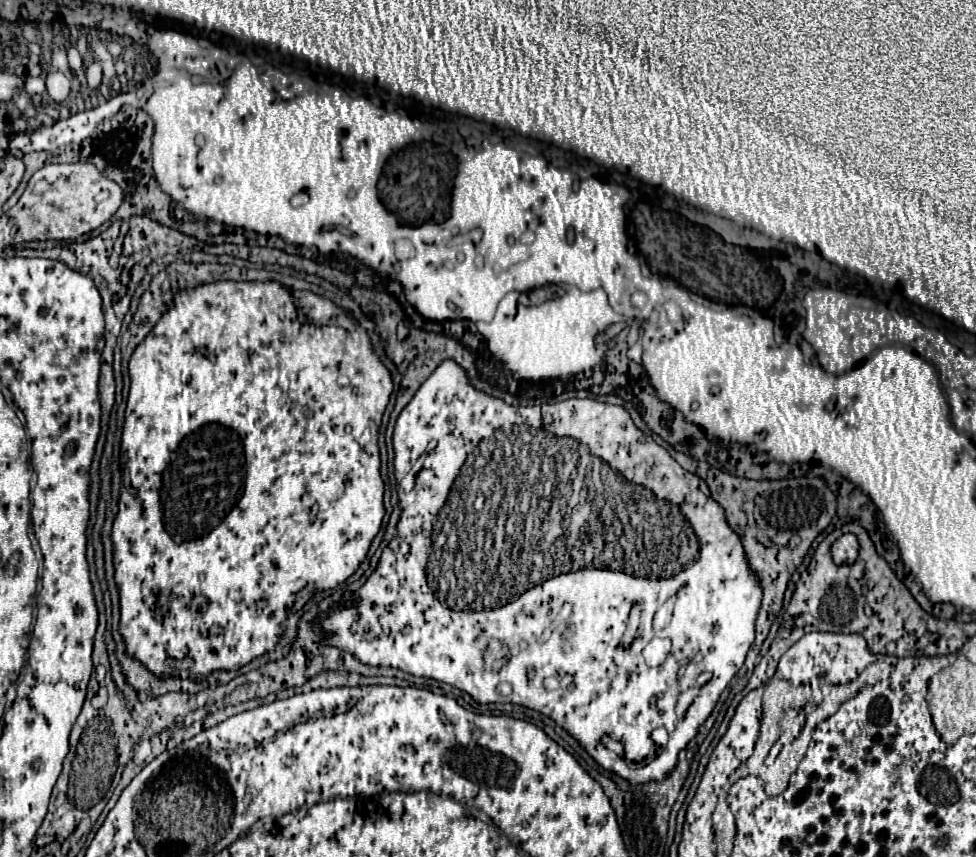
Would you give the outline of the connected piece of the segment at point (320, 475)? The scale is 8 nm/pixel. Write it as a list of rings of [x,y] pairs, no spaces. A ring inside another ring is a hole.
[[[234,280],[200,284],[194,288],[178,290],[172,302],[168,304],[166,312],[158,320],[158,324],[136,346],[128,364],[128,372],[130,372],[130,392],[128,392],[124,430],[120,442],[122,446],[120,500],[118,500],[118,514],[114,518],[112,532],[110,532],[110,540],[114,546],[114,554],[112,554],[114,580],[120,594],[120,636],[124,638],[126,654],[142,662],[142,666],[146,666],[146,670],[150,670],[158,678],[176,676],[176,678],[190,678],[196,682],[204,682],[206,676],[216,670],[238,670],[248,662],[252,662],[254,658],[272,652],[278,646],[278,640],[284,632],[282,624],[290,614],[302,610],[302,606],[316,592],[332,590],[342,582],[346,582],[366,560],[368,548],[374,536],[380,532],[382,518],[386,514],[384,480],[380,476],[378,444],[368,444],[366,448],[360,448],[358,444],[354,444],[354,438],[362,436],[366,426],[370,426],[372,432],[380,428],[382,414],[394,390],[394,380],[390,370],[380,362],[378,354],[374,352],[368,332],[356,322],[356,318],[348,310],[336,306],[332,300],[322,298],[310,290],[288,290],[278,282],[234,282]],[[160,434],[172,436],[162,444],[162,448],[160,448]],[[188,484],[194,486],[194,494],[186,492]],[[192,504],[196,504],[196,514],[200,514],[200,536],[196,540],[178,544],[180,536],[188,534],[186,532],[190,522],[188,516],[192,516],[194,512]],[[160,592],[166,592],[168,612],[162,614],[162,620],[158,622],[156,608],[158,608]],[[196,594],[202,596],[202,604],[206,604],[206,610],[192,606],[192,596]]]

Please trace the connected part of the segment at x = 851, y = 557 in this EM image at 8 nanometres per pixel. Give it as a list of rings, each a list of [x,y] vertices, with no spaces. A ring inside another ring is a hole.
[[[842,534],[832,544],[832,560],[836,564],[852,564],[858,558],[858,540],[854,534]]]

